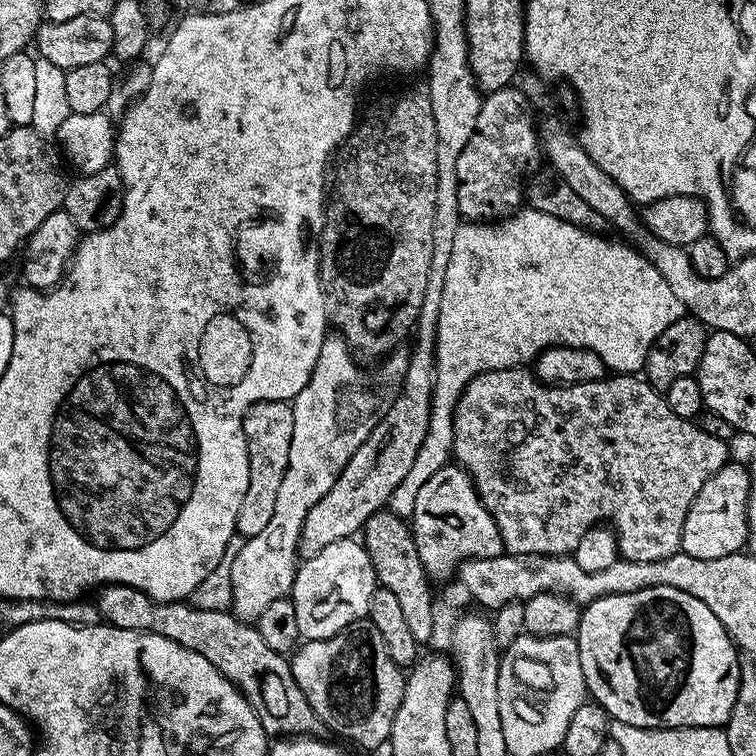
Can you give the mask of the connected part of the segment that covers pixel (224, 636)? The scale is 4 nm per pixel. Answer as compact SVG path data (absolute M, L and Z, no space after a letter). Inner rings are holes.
M109 584L99 589L96 604L100 607L100 612L105 621L114 628L122 630L138 630L139 632L153 632L161 634L162 637L170 638L171 641L178 642L186 649L194 650L208 662L230 683L243 694L245 700L258 713L259 721L262 722L264 733L269 738L276 736L288 736L287 738L324 738L329 735L327 726L317 718L313 712L313 707L306 700L301 687L293 676L291 661L281 652L270 649L262 639L262 634L258 633L255 625L241 621L226 610L206 611L196 608L187 601L172 601L162 603L151 600L146 593L138 590L134 586L125 584Z

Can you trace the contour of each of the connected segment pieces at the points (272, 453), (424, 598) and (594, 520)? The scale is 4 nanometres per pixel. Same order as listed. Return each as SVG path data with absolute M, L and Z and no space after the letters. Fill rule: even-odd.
M263 400L251 404L244 415L244 433L248 439L250 478L246 486L246 498L238 506L236 531L247 538L258 534L270 522L274 514L274 502L278 498L278 486L282 486L282 474L290 458L290 438L294 434L294 414L287 400Z
M391 510L375 512L364 524L362 543L376 571L379 587L390 590L390 594L398 598L410 634L414 634L416 640L427 642L436 628L438 608L434 603L434 590L432 594L433 583L422 566L422 558L418 558L418 546L414 542L409 525Z
M524 366L483 372L469 382L466 390L458 398L456 408L452 411L452 429L452 456L455 463L467 470L476 493L480 495L482 506L486 506L490 518L494 518L502 534L504 550L509 556L566 556L575 553L578 542L582 542L582 534L586 534L586 530L607 522L617 535L616 541L623 559L634 562L658 562L658 558L670 558L675 552L680 551L680 535L684 529L686 514L698 490L702 490L704 483L714 474L718 474L718 470L722 470L722 466L730 460L729 445L725 441L706 434L691 420L678 418L678 414L670 410L663 395L653 388L647 379L636 374L612 374L589 384L558 385L543 384L535 371Z

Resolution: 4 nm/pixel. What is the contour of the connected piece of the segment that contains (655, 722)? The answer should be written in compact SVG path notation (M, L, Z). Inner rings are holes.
M654 586L646 590L634 590L630 594L603 596L583 605L580 625L577 626L574 635L582 662L587 695L595 703L601 704L612 720L639 728L718 728L727 725L730 714L734 710L734 702L738 698L738 686L742 679L740 674L742 656L733 644L728 631L722 626L722 622L718 622L714 610L710 610L706 602L694 598L694 594L686 594L686 590L678 590L674 586Z

